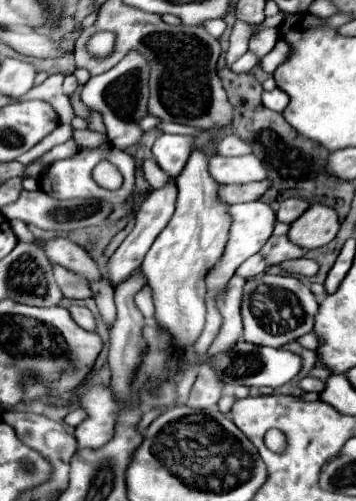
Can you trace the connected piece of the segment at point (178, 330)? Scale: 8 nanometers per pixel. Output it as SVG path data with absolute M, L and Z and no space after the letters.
M192 151L186 167L176 177L178 199L176 211L166 229L156 237L144 257L142 271L154 293L156 321L174 335L174 343L188 349L196 343L204 329L204 297L206 275L218 263L228 239L228 205L218 201L218 183L208 175L208 159L200 151Z

